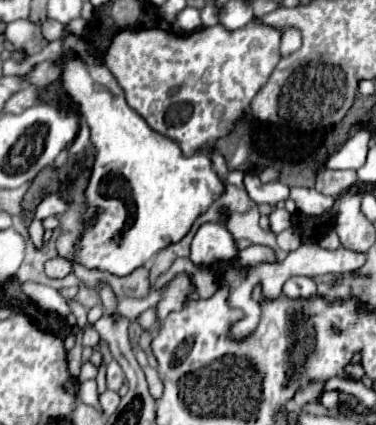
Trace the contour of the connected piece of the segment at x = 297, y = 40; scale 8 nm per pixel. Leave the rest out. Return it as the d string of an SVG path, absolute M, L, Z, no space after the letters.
M288 28L281 36L280 53L282 56L287 56L299 49L301 44L301 32L296 28Z

